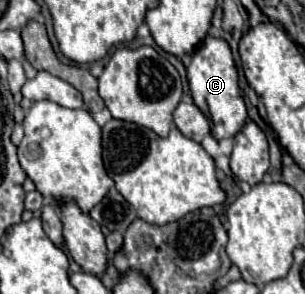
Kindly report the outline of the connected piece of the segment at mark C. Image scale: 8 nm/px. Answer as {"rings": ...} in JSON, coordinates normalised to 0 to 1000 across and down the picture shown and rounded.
{"rings":[[[682,119],[643,160],[630,207],[616,221],[616,289],[630,310],[636,350],[689,412],[689,452],[702,473],[715,480],[754,473],[793,439],[813,384],[793,337],[793,310],[780,296],[780,241],[767,221],[767,194],[761,194],[754,153],[734,133],[708,133]]]}

